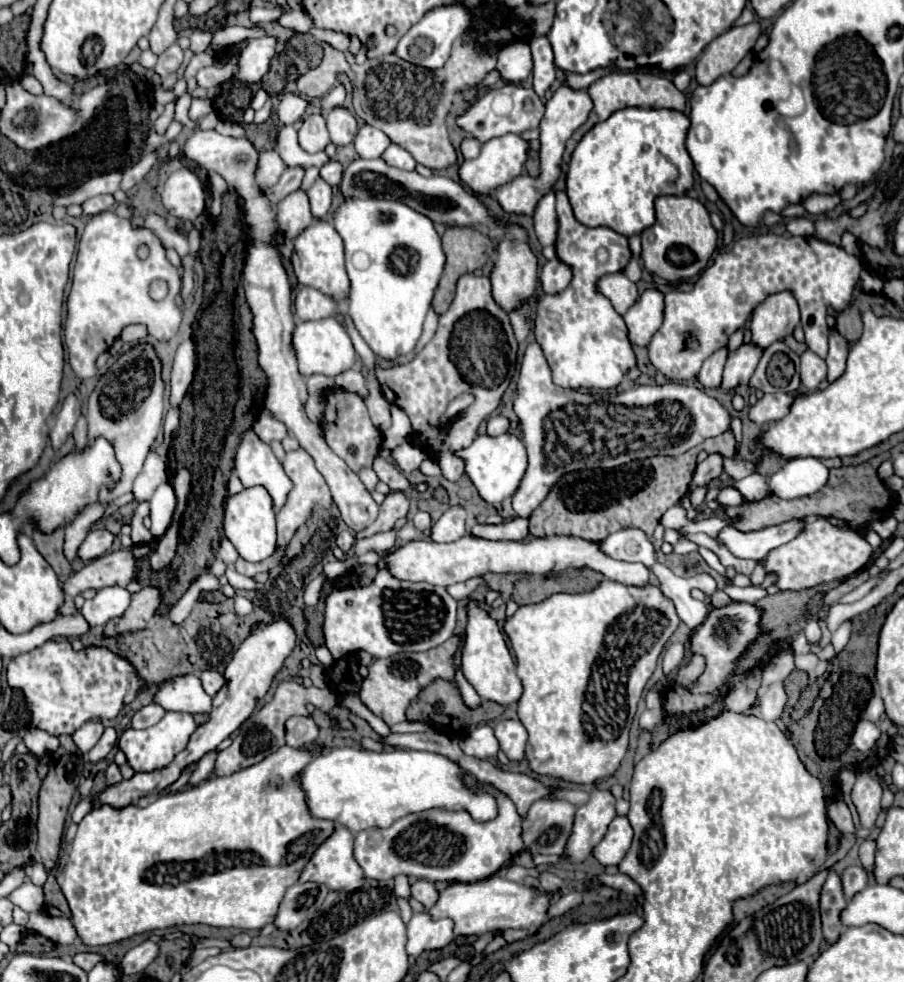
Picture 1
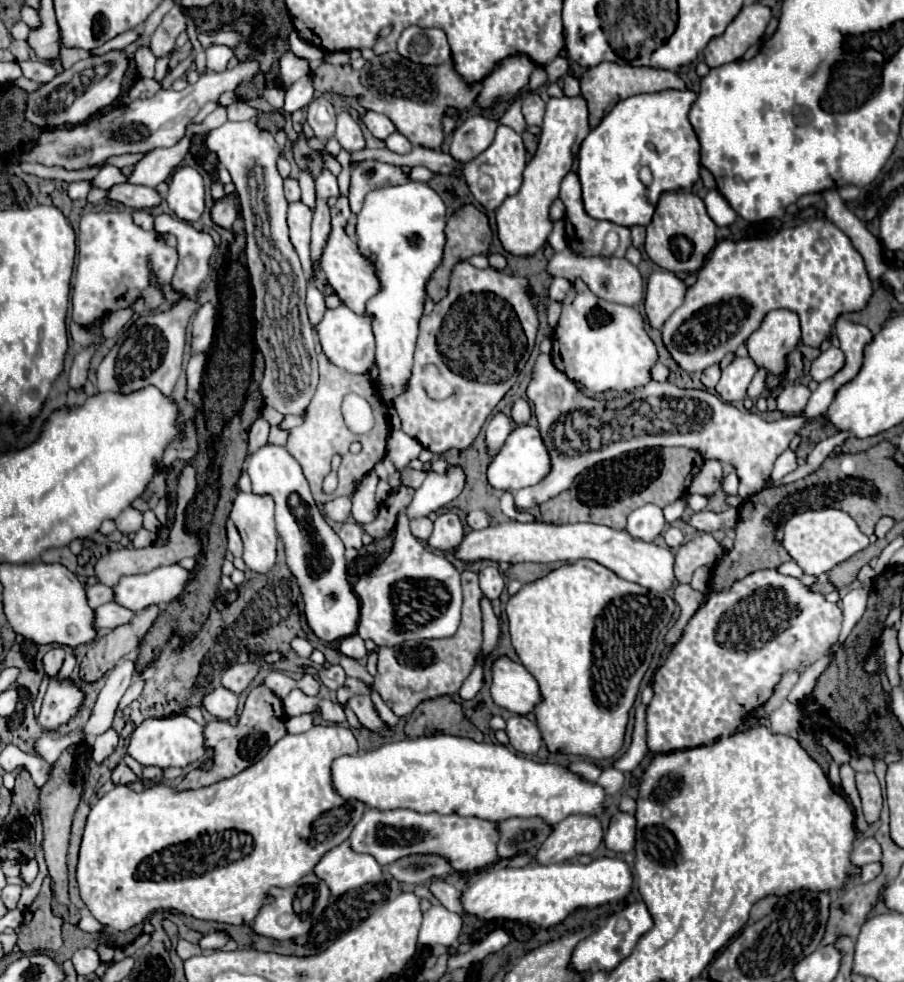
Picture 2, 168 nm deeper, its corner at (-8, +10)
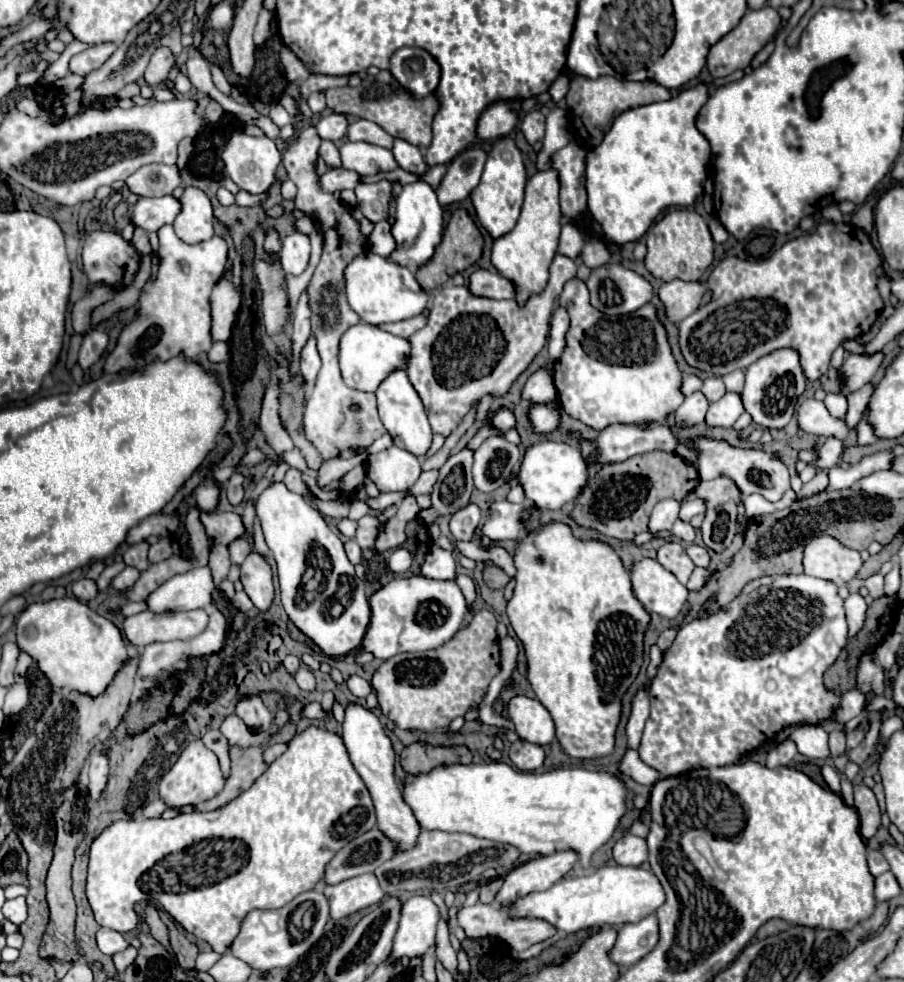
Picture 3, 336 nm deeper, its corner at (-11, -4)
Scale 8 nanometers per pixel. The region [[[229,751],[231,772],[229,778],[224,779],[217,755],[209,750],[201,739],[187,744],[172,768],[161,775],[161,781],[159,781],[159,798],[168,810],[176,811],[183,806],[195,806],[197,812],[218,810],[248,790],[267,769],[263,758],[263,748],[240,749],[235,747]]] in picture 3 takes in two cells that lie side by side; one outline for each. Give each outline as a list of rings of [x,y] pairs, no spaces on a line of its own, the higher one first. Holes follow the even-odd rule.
[[[201,739],[187,744],[172,768],[161,775],[161,781],[159,781],[159,798],[168,807],[169,811],[207,802],[221,792],[225,785],[225,779],[216,756]]]
[[[235,747],[229,751],[231,772],[229,778],[225,779],[224,788],[215,798],[196,805],[197,812],[214,811],[226,806],[242,792],[248,790],[267,769],[263,758],[263,748],[240,749]]]

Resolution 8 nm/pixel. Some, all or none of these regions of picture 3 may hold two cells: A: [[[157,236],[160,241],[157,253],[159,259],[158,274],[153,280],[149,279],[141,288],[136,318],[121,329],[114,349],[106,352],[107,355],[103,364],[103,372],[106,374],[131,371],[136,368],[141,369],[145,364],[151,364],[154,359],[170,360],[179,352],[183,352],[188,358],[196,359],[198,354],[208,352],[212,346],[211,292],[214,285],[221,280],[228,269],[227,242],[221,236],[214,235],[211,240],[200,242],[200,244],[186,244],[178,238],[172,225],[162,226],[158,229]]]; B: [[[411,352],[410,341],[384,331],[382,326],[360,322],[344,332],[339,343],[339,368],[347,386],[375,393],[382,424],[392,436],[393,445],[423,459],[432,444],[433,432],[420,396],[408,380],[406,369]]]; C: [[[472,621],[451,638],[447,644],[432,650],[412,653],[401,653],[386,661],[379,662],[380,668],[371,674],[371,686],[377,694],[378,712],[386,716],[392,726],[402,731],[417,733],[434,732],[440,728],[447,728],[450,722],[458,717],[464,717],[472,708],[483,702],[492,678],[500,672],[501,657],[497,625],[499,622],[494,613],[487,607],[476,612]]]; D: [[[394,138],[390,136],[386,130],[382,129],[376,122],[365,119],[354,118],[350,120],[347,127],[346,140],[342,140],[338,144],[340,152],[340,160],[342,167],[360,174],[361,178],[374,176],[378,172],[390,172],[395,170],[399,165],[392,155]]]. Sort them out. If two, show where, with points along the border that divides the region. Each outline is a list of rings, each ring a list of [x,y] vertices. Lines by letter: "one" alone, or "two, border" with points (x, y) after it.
A: one
B: two, border (404, 371), (395, 369), (376, 388), (375, 393)
C: one
D: two, border (346, 140), (374, 143), (390, 149)

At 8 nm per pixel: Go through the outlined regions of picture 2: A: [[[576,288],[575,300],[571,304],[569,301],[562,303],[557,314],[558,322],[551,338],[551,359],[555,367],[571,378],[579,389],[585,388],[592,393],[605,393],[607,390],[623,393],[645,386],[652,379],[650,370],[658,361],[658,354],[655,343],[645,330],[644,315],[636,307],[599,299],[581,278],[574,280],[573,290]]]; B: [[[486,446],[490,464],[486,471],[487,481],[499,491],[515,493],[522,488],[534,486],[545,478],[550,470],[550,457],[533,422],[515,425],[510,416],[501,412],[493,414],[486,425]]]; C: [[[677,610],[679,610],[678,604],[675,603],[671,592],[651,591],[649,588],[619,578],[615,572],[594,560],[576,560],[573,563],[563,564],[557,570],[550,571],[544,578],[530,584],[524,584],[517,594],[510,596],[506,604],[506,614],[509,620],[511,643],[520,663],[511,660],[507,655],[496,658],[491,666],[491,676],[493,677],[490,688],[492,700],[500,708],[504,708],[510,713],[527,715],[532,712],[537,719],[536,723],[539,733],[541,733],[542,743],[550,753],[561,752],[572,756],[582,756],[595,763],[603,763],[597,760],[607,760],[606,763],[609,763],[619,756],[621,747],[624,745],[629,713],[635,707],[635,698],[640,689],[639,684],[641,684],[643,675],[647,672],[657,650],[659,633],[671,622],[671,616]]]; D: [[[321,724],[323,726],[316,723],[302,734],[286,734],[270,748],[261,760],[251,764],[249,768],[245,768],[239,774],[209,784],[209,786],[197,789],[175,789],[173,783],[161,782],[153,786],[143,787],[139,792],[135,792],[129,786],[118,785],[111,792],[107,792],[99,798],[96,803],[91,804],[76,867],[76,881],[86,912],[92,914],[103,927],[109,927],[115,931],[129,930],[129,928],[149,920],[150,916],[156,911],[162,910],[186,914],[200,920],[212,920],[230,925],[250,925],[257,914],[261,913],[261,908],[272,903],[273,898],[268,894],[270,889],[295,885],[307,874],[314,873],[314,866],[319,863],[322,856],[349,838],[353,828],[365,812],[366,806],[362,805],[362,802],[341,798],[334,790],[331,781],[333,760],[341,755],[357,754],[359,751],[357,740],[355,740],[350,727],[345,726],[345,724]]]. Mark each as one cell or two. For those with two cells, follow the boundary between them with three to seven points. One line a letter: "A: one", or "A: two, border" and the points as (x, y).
A: one
B: two, border (515, 425), (503, 442), (491, 459)
C: two, border (519, 663), (529, 671), (538, 686), (541, 698), (532, 708), (532, 711)
D: one

